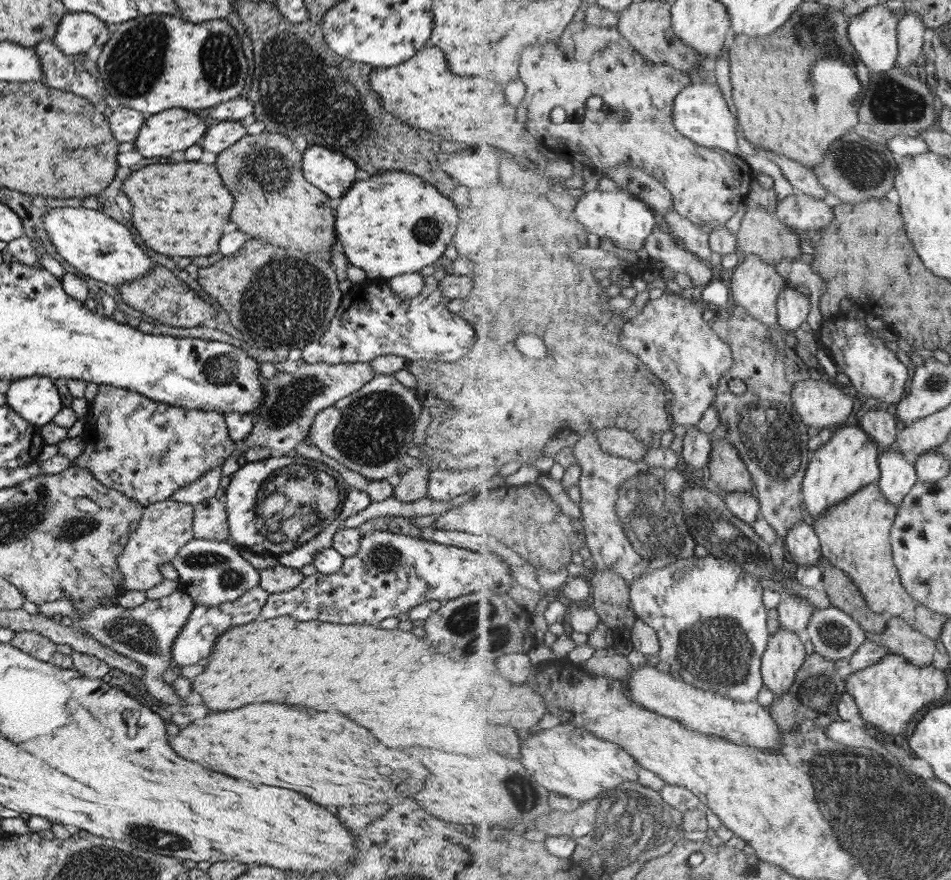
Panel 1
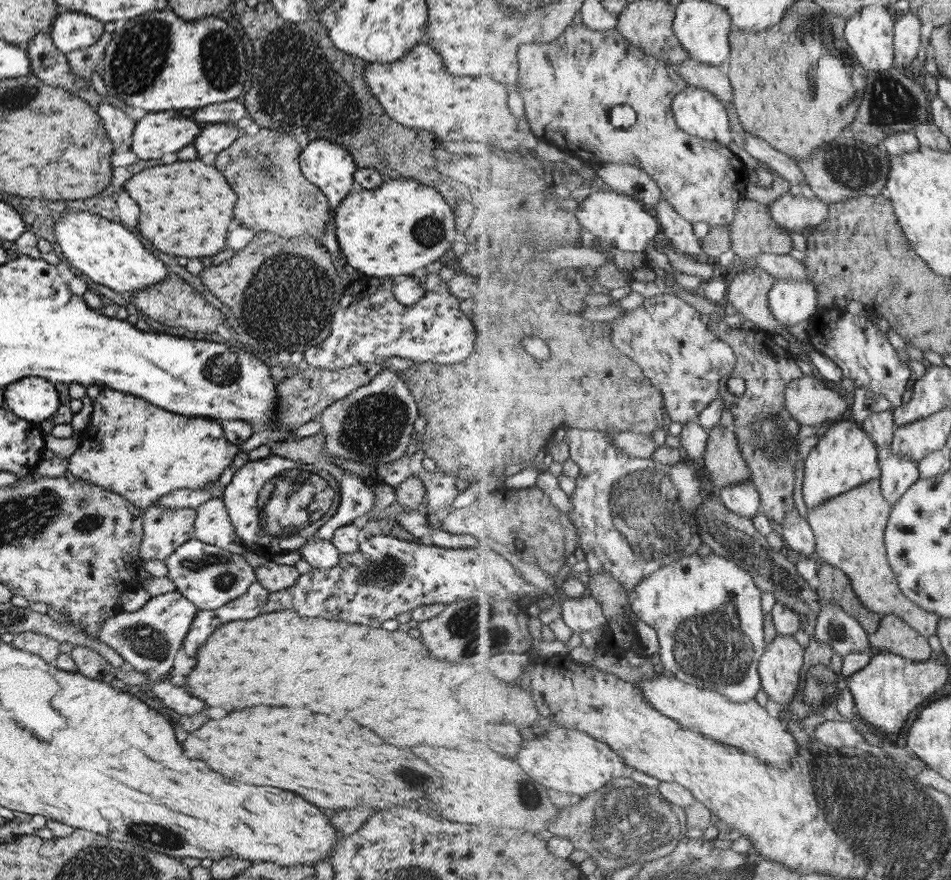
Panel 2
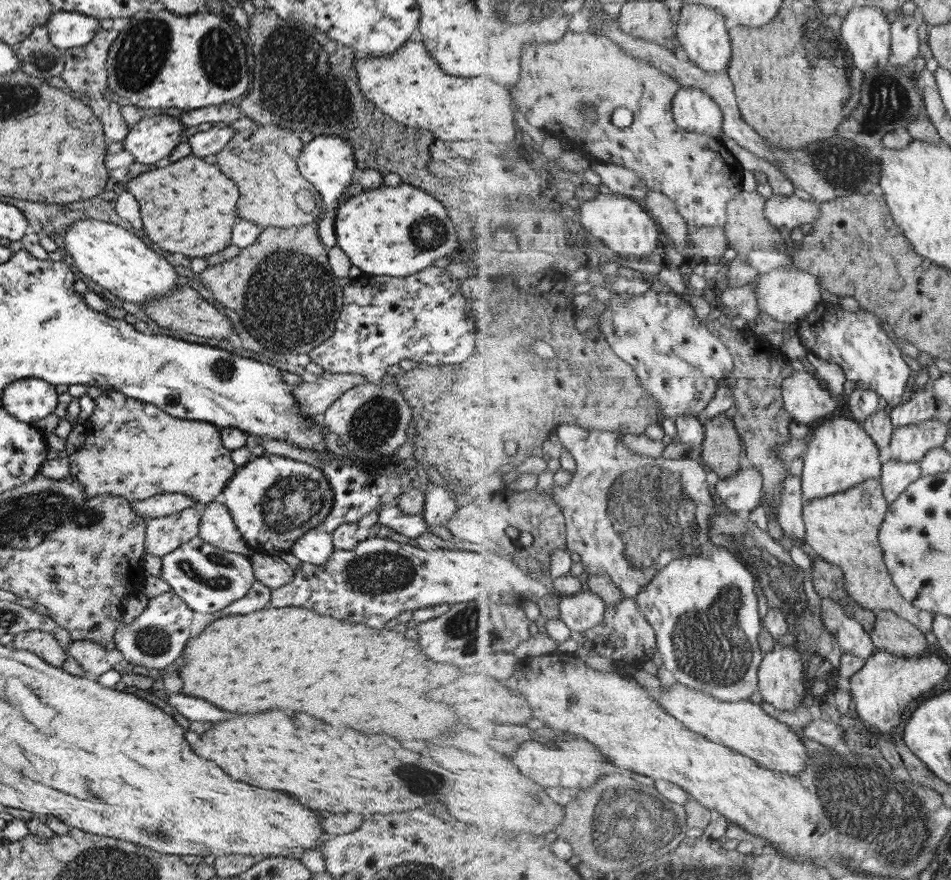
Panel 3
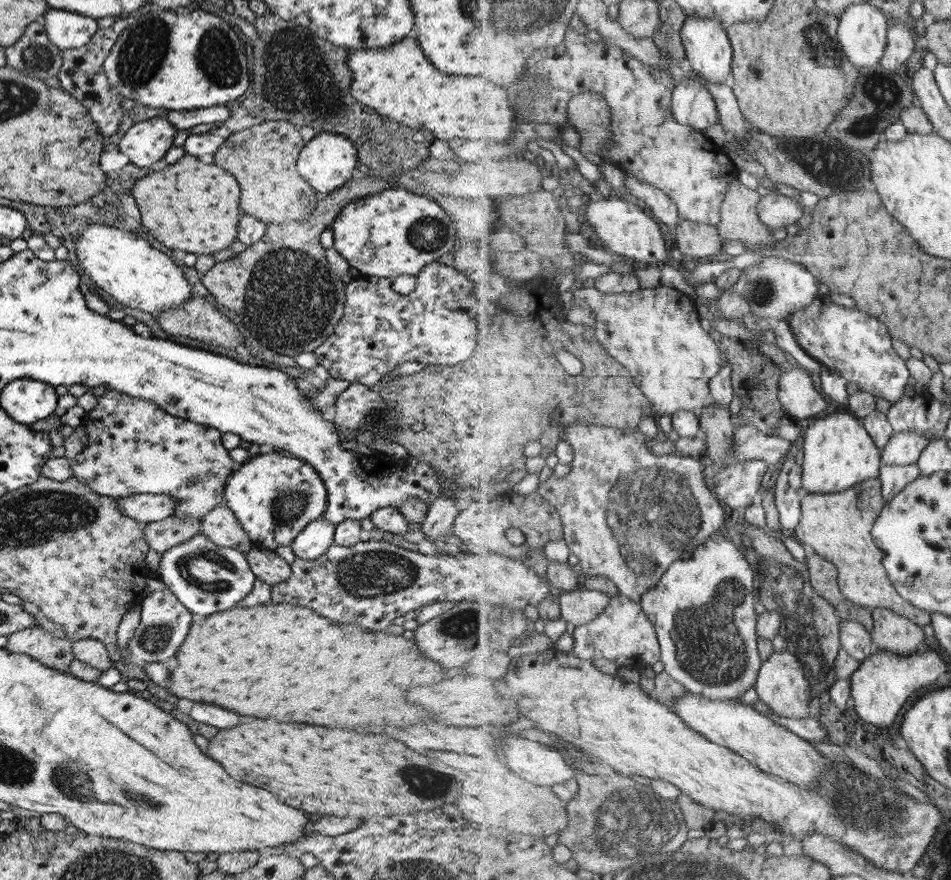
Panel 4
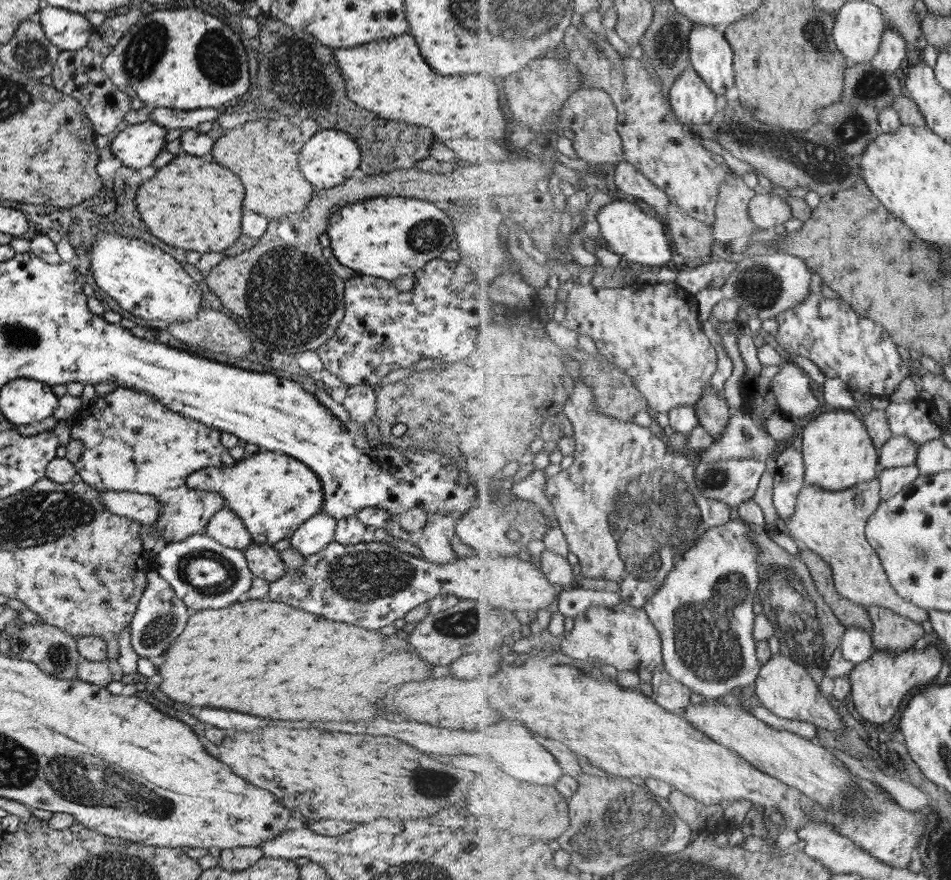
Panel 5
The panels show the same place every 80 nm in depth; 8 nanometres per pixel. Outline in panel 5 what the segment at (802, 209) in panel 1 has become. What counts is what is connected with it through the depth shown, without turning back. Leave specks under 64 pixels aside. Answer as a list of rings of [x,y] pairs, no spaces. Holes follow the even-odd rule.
[[[769,191],[756,194],[750,200],[748,211],[750,218],[759,229],[771,230],[793,216],[785,199]]]

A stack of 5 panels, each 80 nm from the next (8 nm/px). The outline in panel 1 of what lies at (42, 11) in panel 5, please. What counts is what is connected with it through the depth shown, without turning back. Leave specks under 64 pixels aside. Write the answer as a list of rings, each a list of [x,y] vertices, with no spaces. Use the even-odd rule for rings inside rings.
[[[66,12],[56,26],[52,41],[64,54],[85,54],[89,48],[104,44],[107,27],[96,16],[89,13]]]

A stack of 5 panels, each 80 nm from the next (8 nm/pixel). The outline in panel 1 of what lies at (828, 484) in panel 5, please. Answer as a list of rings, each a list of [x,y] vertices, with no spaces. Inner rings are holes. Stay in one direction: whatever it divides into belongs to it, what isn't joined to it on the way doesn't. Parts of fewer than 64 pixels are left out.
[[[851,423],[841,425],[836,431],[827,444],[813,453],[803,481],[804,504],[814,519],[882,477],[875,440],[861,426]]]

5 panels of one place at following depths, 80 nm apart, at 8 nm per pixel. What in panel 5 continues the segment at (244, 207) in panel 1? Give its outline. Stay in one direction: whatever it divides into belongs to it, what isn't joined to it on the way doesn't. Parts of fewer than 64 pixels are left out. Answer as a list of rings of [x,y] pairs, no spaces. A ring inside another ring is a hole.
[[[263,117],[222,131],[211,148],[211,156],[217,164],[229,168],[241,180],[245,188],[243,208],[281,221],[290,214],[301,212],[315,192],[298,167],[298,154],[304,141],[298,125],[290,119],[268,121]]]

